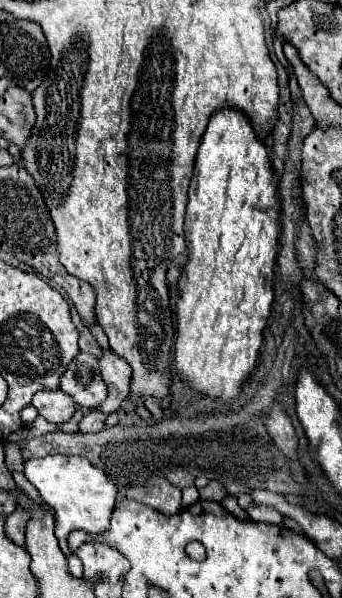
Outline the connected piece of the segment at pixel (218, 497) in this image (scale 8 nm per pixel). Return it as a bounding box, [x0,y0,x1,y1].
[199,481,226,503]

